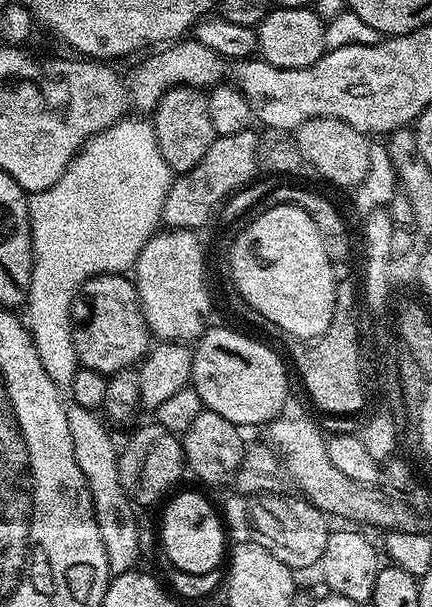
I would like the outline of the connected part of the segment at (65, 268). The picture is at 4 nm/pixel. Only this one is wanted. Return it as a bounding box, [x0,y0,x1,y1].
[26,119,174,574]

